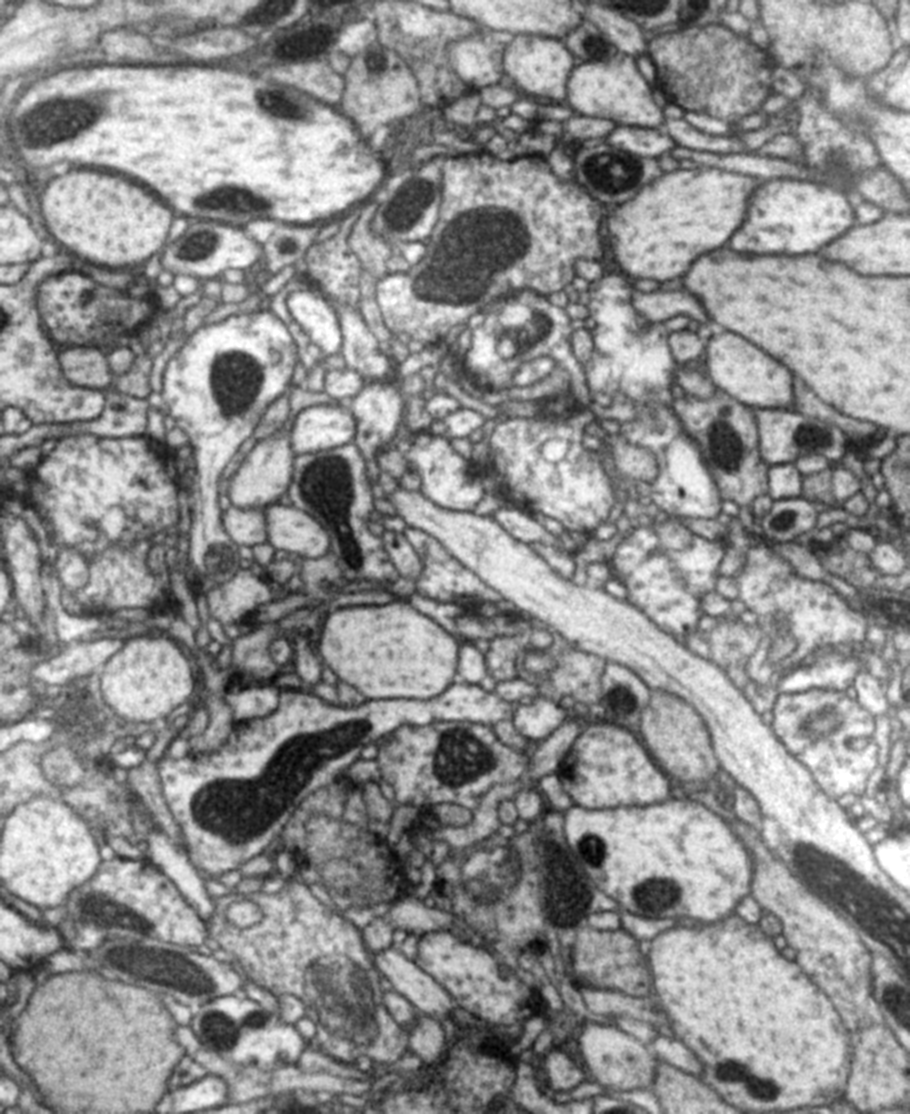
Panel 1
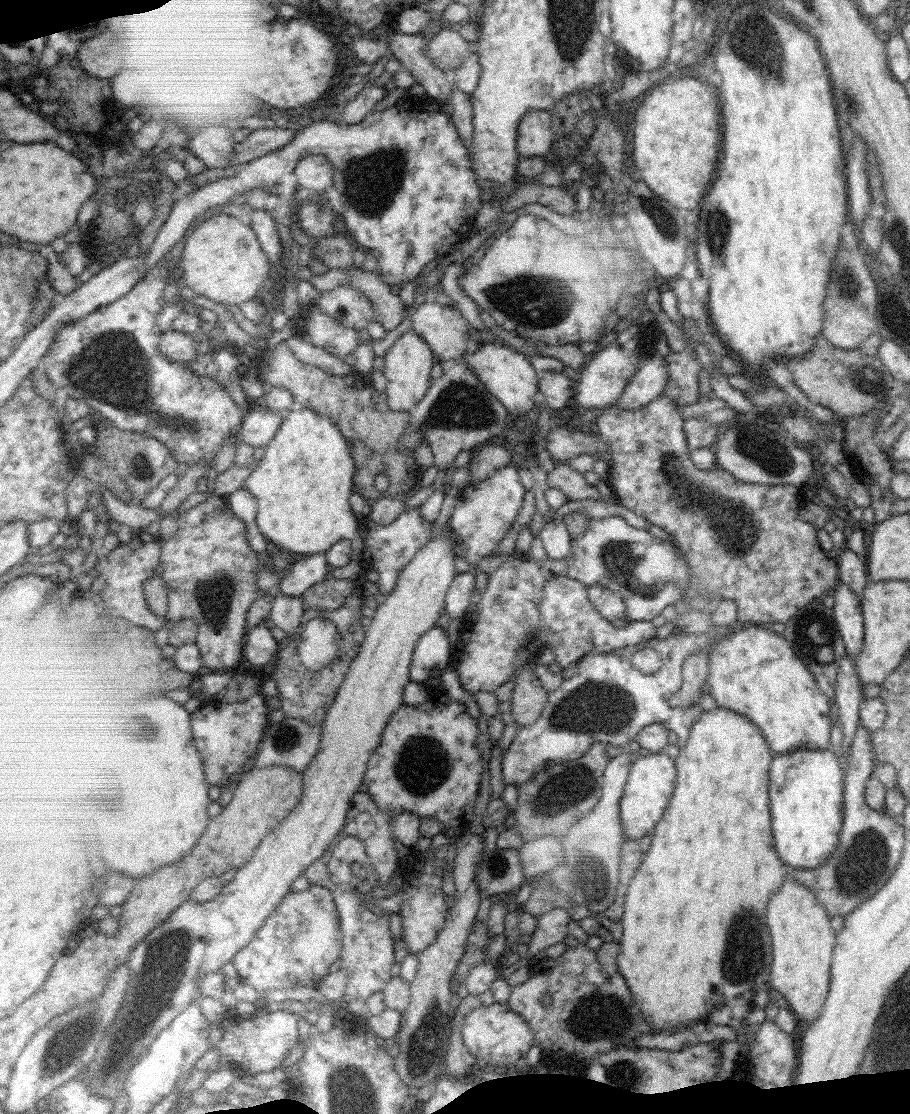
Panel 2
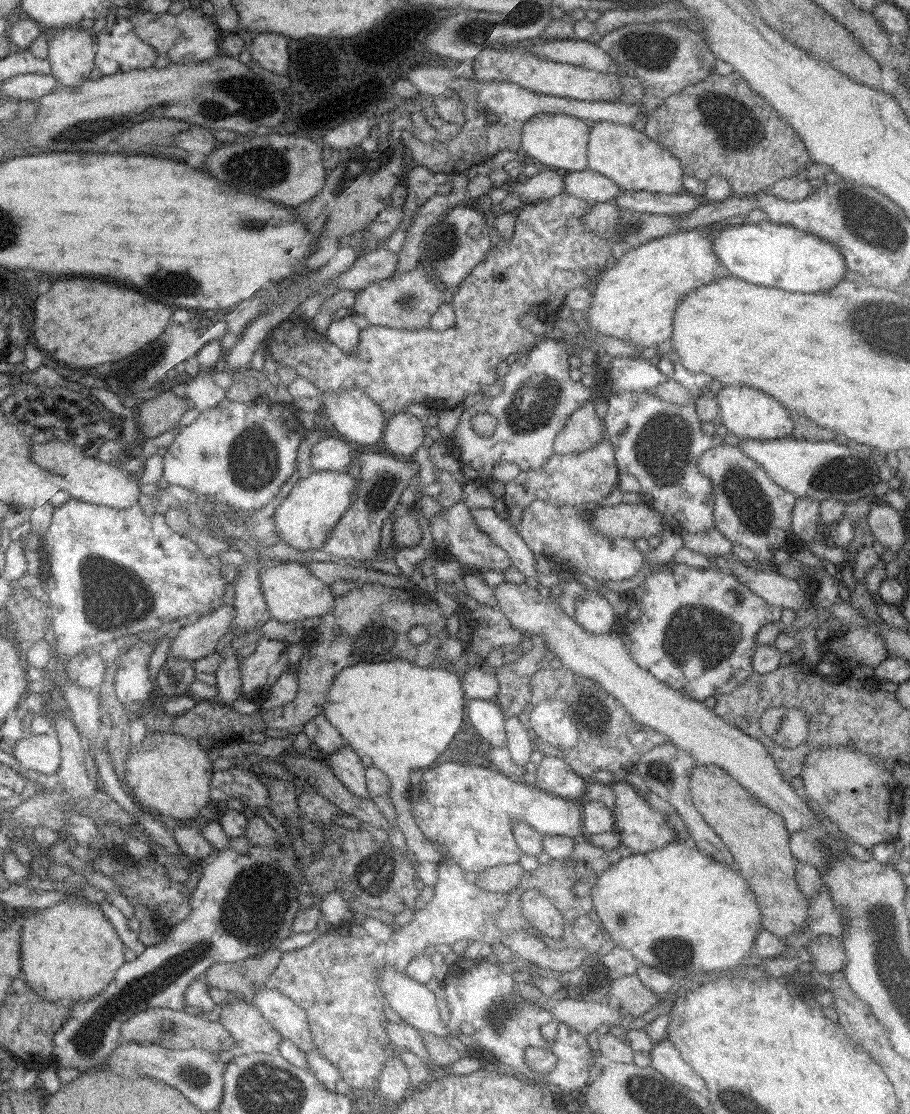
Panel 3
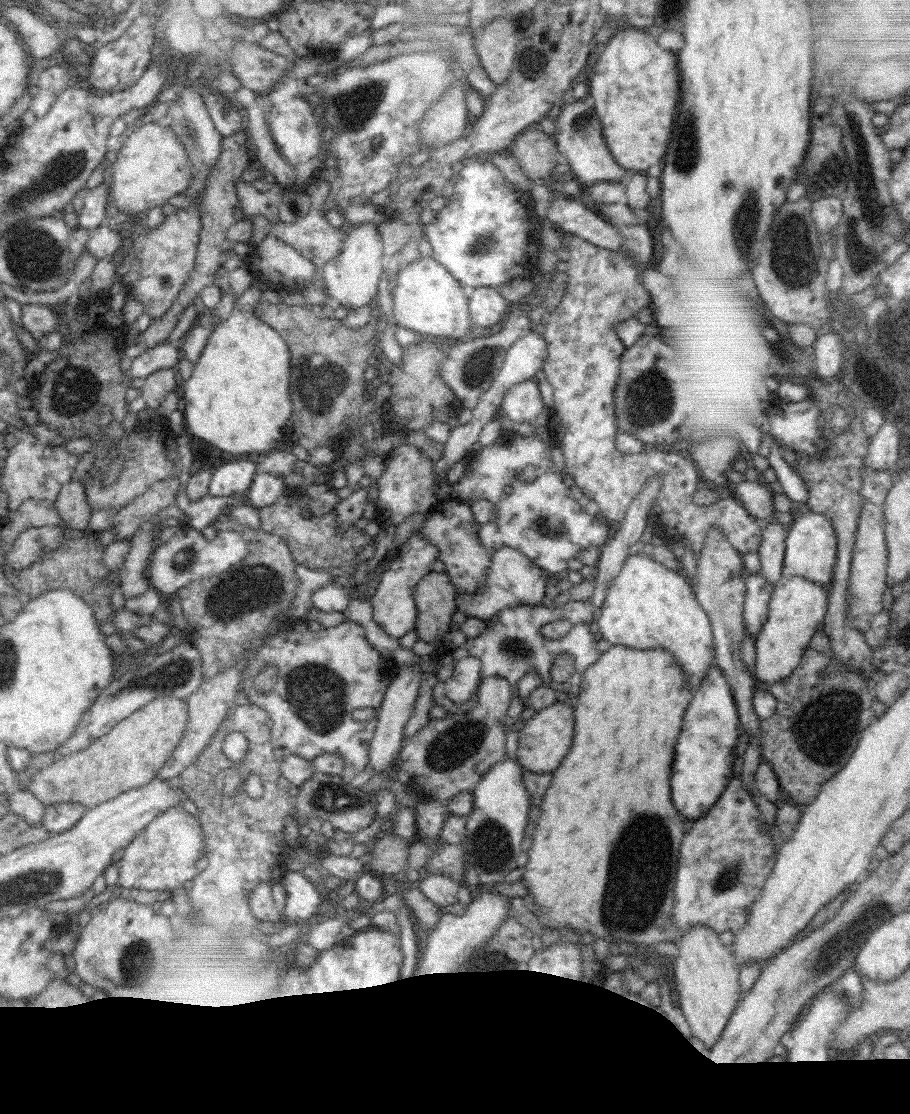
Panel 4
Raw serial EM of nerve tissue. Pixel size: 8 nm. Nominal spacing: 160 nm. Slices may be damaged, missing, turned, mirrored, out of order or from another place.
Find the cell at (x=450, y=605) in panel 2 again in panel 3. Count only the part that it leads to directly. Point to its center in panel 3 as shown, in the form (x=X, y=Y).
(x=488, y=521)

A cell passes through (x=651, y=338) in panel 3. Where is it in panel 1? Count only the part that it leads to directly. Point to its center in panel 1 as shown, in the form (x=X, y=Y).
(x=656, y=236)

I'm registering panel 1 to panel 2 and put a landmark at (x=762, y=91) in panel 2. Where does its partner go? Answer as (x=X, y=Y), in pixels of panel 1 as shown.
(x=65, y=132)

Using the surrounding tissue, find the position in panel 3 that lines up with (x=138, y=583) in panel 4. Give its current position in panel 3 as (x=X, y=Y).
(x=577, y=817)

